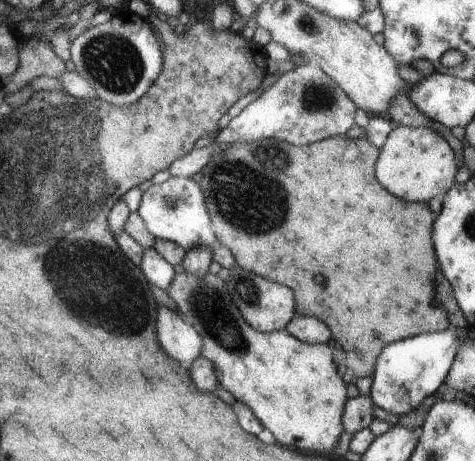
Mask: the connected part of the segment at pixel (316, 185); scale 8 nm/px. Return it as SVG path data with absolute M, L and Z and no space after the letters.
M343 135L302 146L272 139L257 140L250 144L233 142L226 152L212 158L212 162L201 170L202 180L199 181L207 196L207 208L211 212L211 220L215 221L219 243L231 249L236 265L291 288L295 293L296 312L304 316L316 316L318 320L324 320L324 324L328 324L333 343L347 352L347 368L353 371L355 379L371 377L375 372L379 356L390 344L418 336L420 333L440 332L451 327L450 314L438 300L434 288L434 274L438 268L432 238L430 238L432 222L435 220L434 214L428 203L402 200L378 184L374 176L374 164L378 162L379 156L380 149L375 144L370 144L368 139L349 139Z

